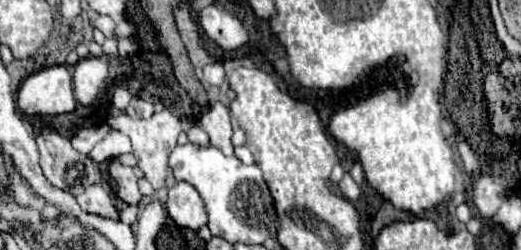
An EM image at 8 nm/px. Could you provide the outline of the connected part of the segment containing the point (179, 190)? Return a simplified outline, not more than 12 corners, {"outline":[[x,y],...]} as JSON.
{"outline":[[190,183],[168,189],[168,215],[180,227],[198,231],[208,215]]}

